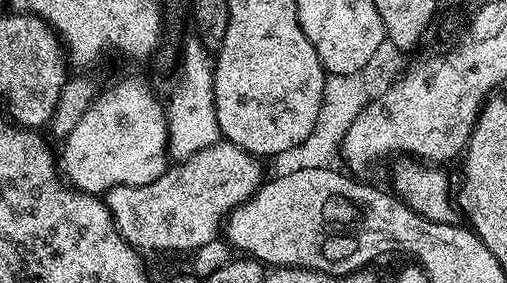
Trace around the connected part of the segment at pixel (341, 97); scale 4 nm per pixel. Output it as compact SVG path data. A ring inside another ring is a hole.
M385 38L377 51L373 52L373 56L369 58L365 69L359 69L357 73L351 74L328 75L324 79L321 109L317 112L317 121L313 131L297 148L274 155L271 162L272 173L288 175L293 170L301 168L332 167L333 160L337 158L338 150L353 120L371 100L383 95L398 77L401 70L399 58L401 58L401 51Z

